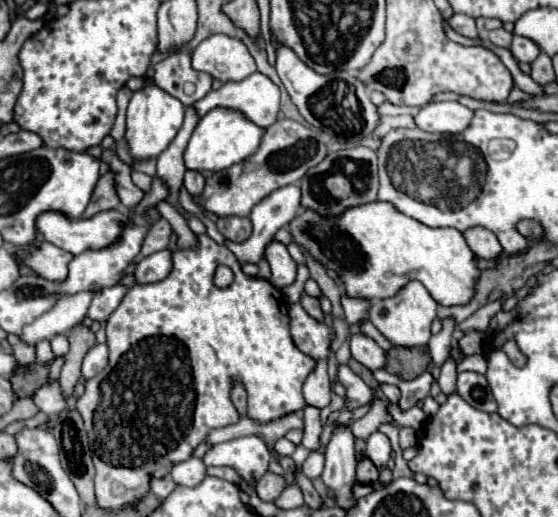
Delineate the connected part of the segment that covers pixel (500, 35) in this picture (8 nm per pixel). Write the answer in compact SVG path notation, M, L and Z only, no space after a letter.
M500 28L500 30L492 30L492 32L488 32L488 40L490 40L494 46L510 48L510 44L512 44L512 34L506 32L504 28Z

